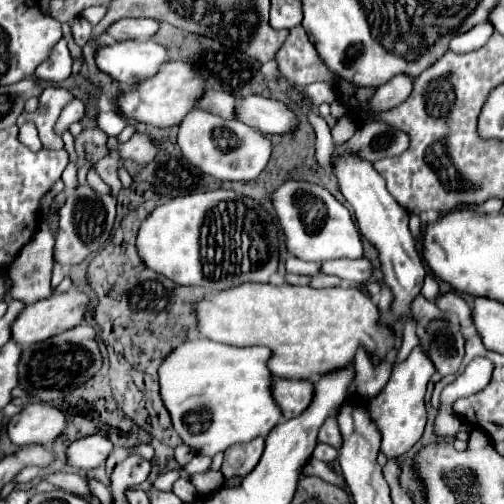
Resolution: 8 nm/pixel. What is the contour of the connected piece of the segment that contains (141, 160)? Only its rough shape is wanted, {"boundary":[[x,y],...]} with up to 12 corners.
{"boundary":[[133,134],[119,146],[123,160],[147,164],[159,152],[147,134]]}

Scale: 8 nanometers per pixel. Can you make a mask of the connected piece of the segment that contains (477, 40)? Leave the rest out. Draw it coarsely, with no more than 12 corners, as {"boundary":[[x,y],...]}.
{"boundary":[[491,22],[475,24],[455,36],[453,52],[471,52],[483,46],[493,32]]}

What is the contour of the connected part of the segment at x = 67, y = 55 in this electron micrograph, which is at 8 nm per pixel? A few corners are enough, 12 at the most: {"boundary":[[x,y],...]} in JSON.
{"boundary":[[67,40],[53,46],[35,76],[43,82],[61,82],[71,74]]}

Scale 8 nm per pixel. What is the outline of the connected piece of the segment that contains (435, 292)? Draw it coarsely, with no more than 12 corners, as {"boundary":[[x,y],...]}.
{"boundary":[[426,275],[421,294],[435,302],[439,286],[432,275]]}

